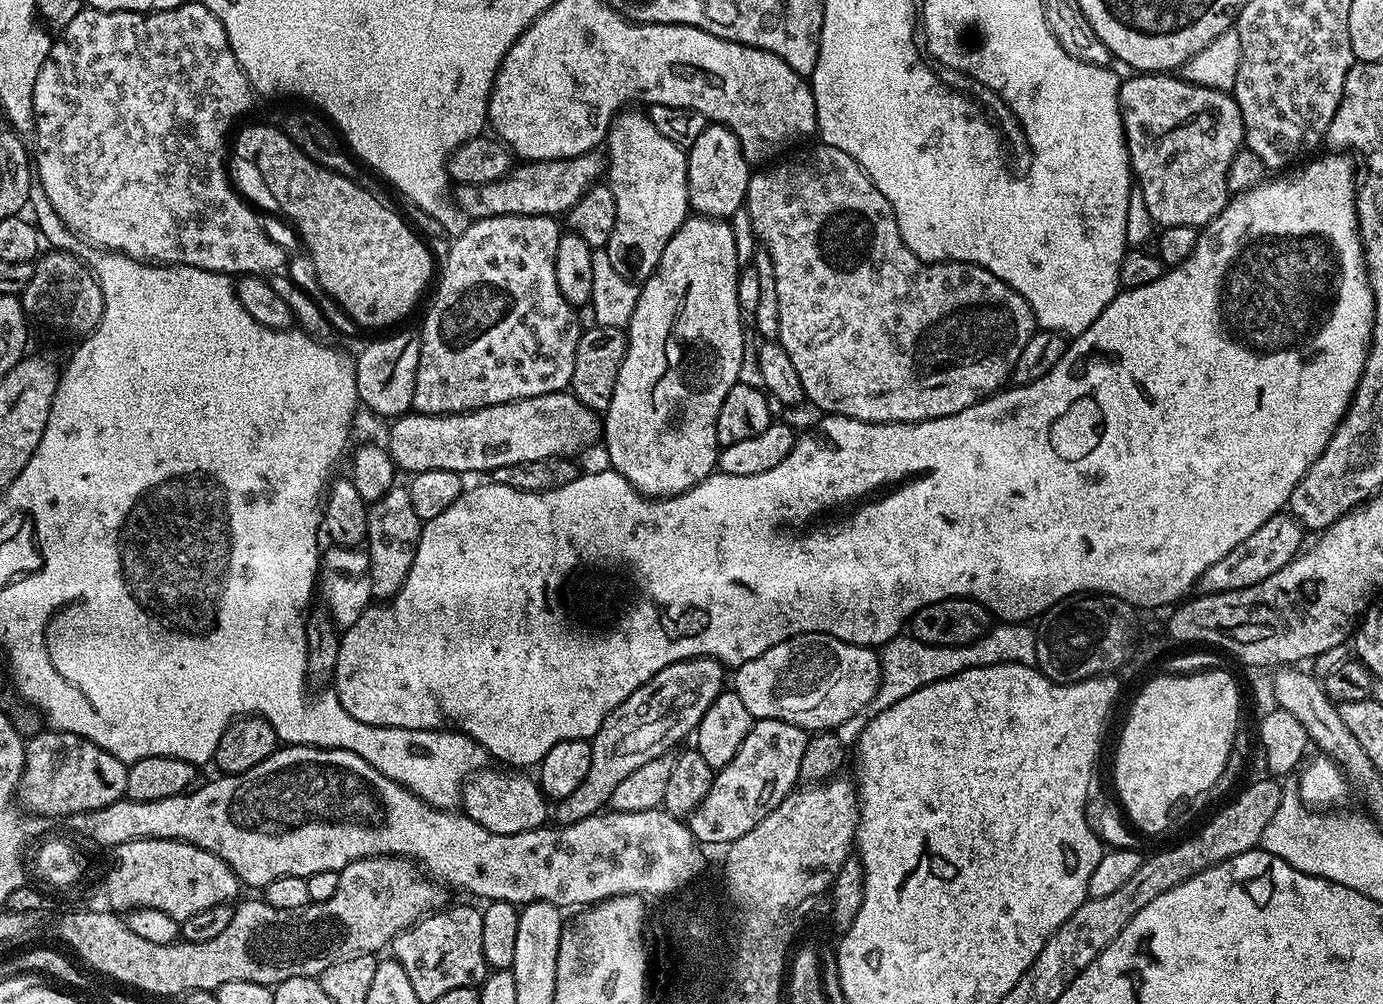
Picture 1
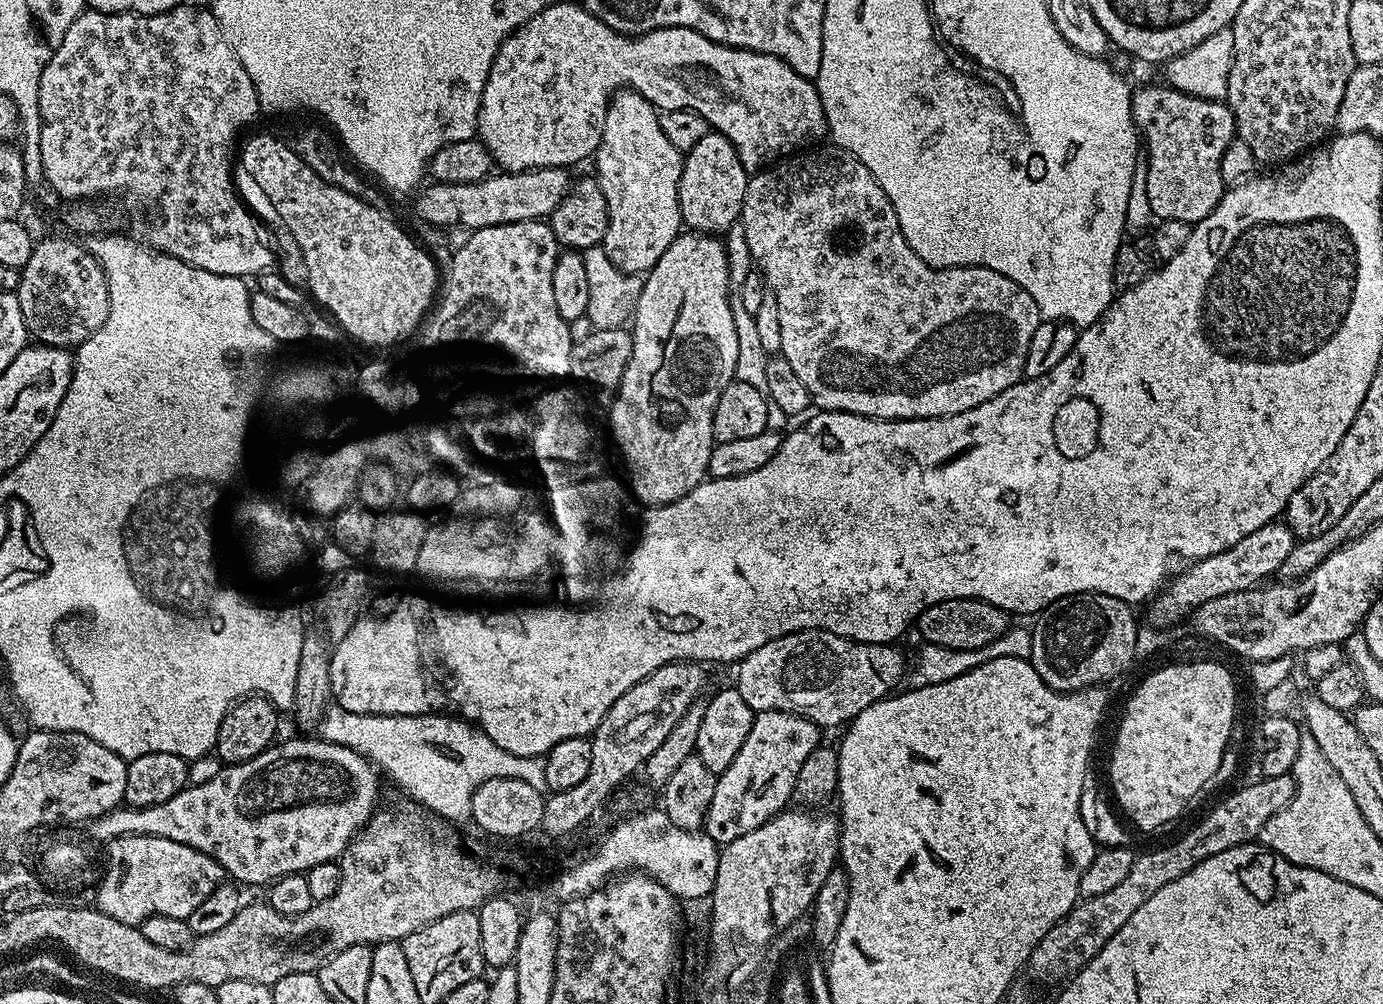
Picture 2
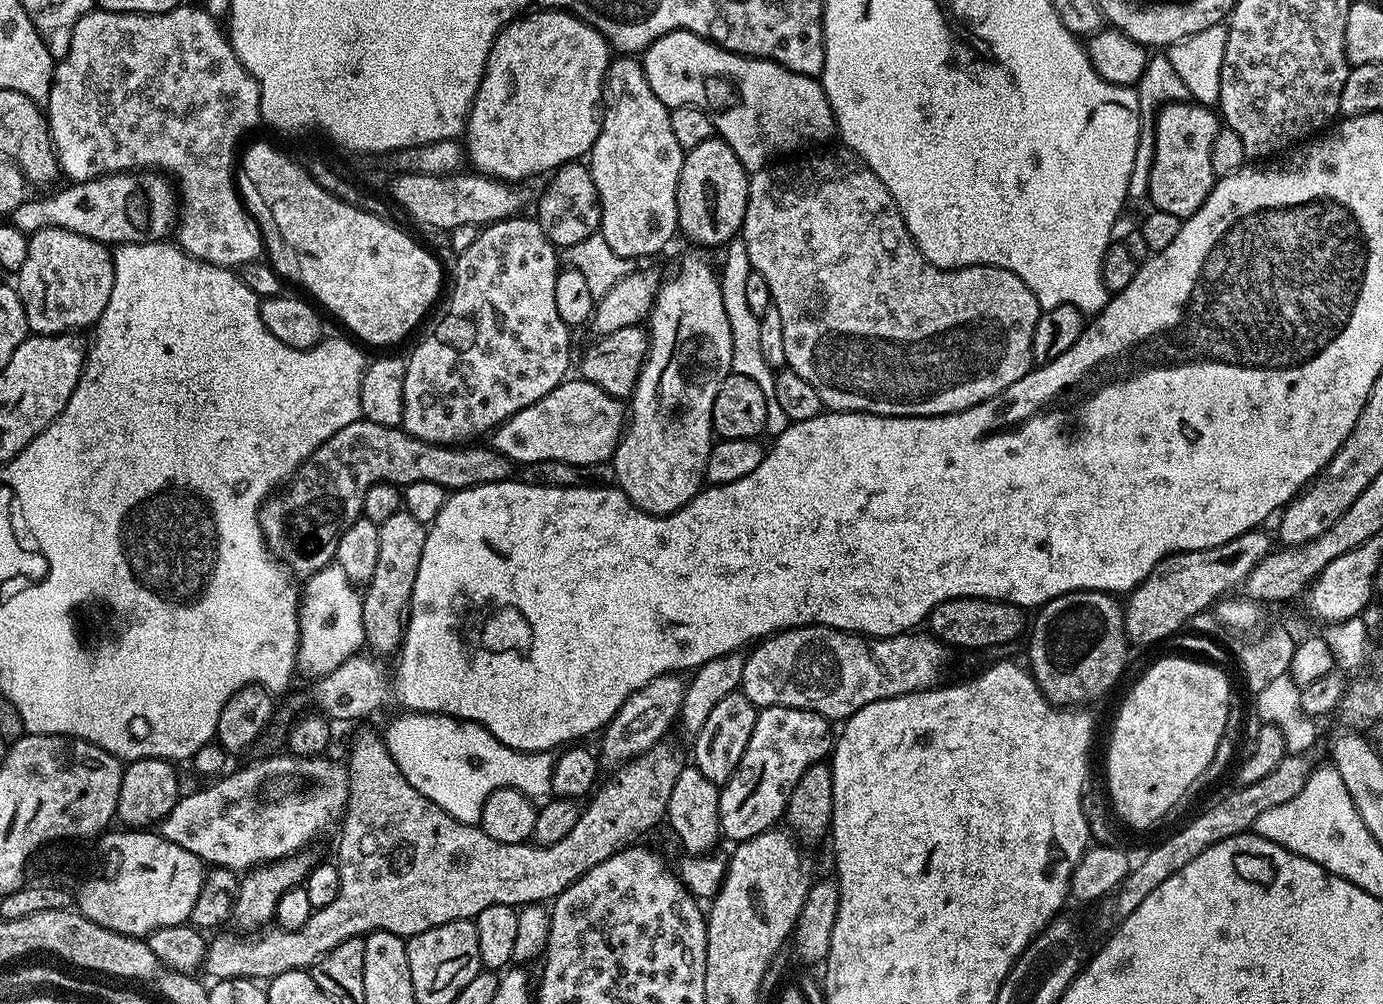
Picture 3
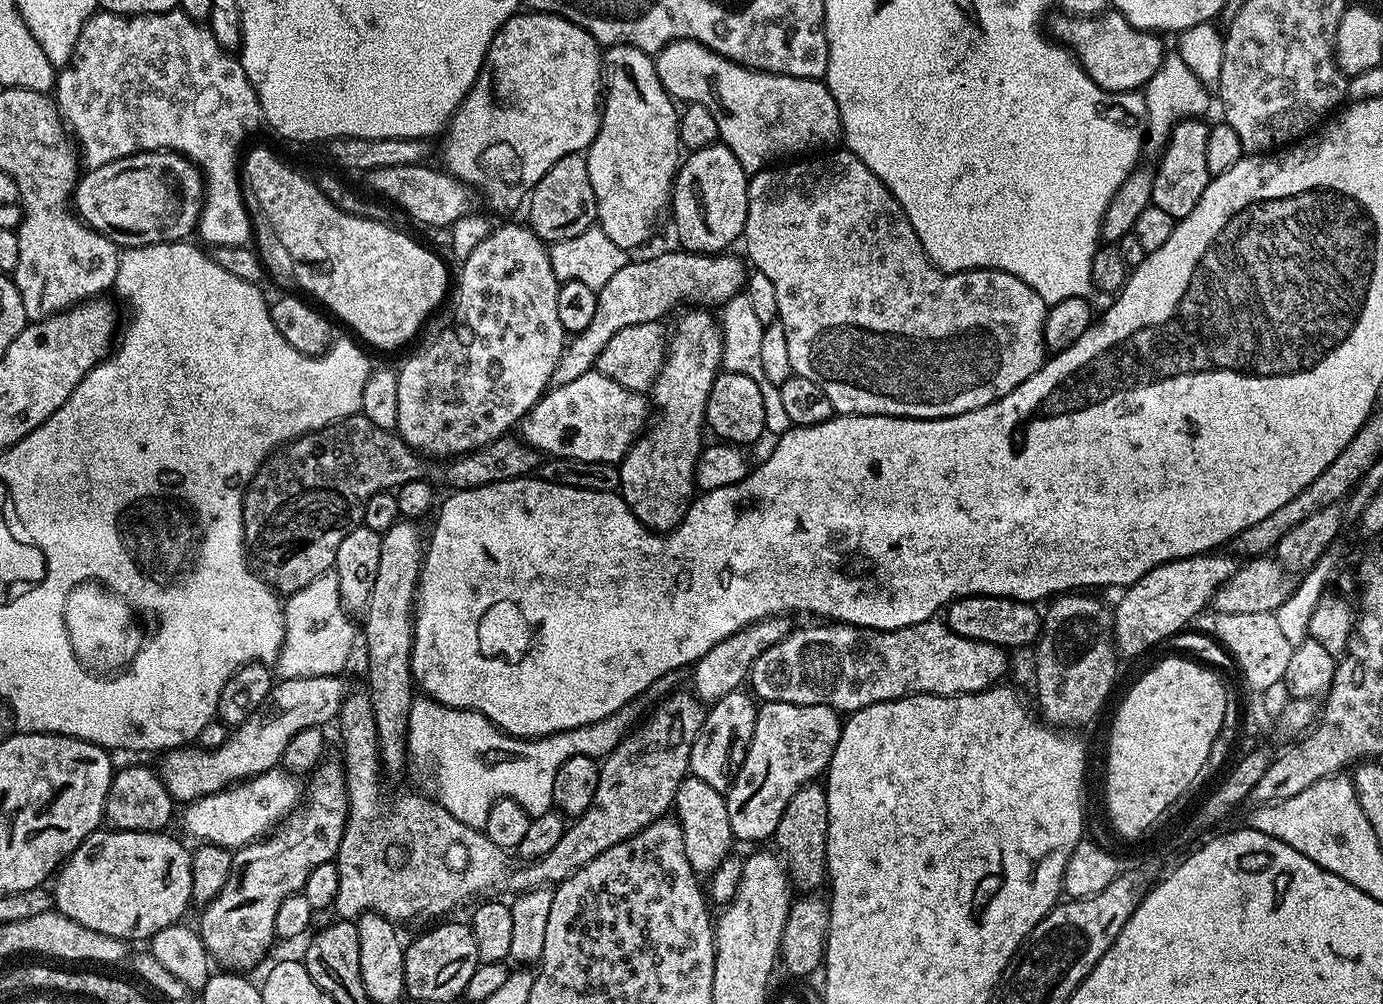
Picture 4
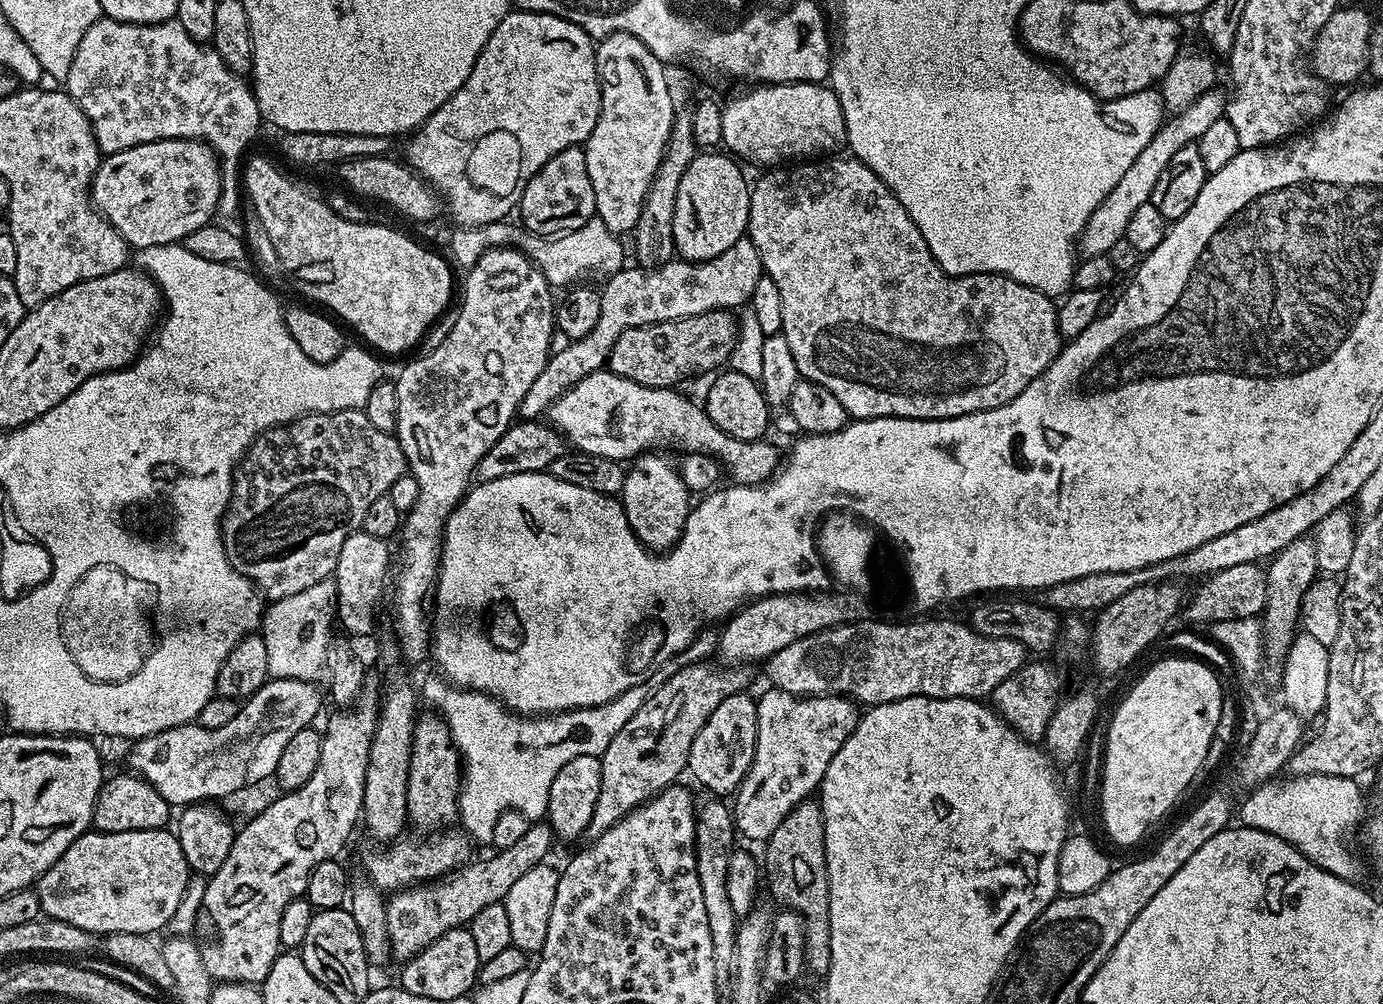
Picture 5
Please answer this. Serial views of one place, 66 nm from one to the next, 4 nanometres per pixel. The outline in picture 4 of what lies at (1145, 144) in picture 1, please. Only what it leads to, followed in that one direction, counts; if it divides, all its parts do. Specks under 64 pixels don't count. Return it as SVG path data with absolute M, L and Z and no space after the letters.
M1200 118L1178 121L1168 135L1168 144L1158 156L1160 165L1154 168L1151 207L1166 210L1166 214L1174 218L1188 216L1190 210L1194 210L1210 179L1206 166L1206 138L1209 125L1203 124L1204 122Z

